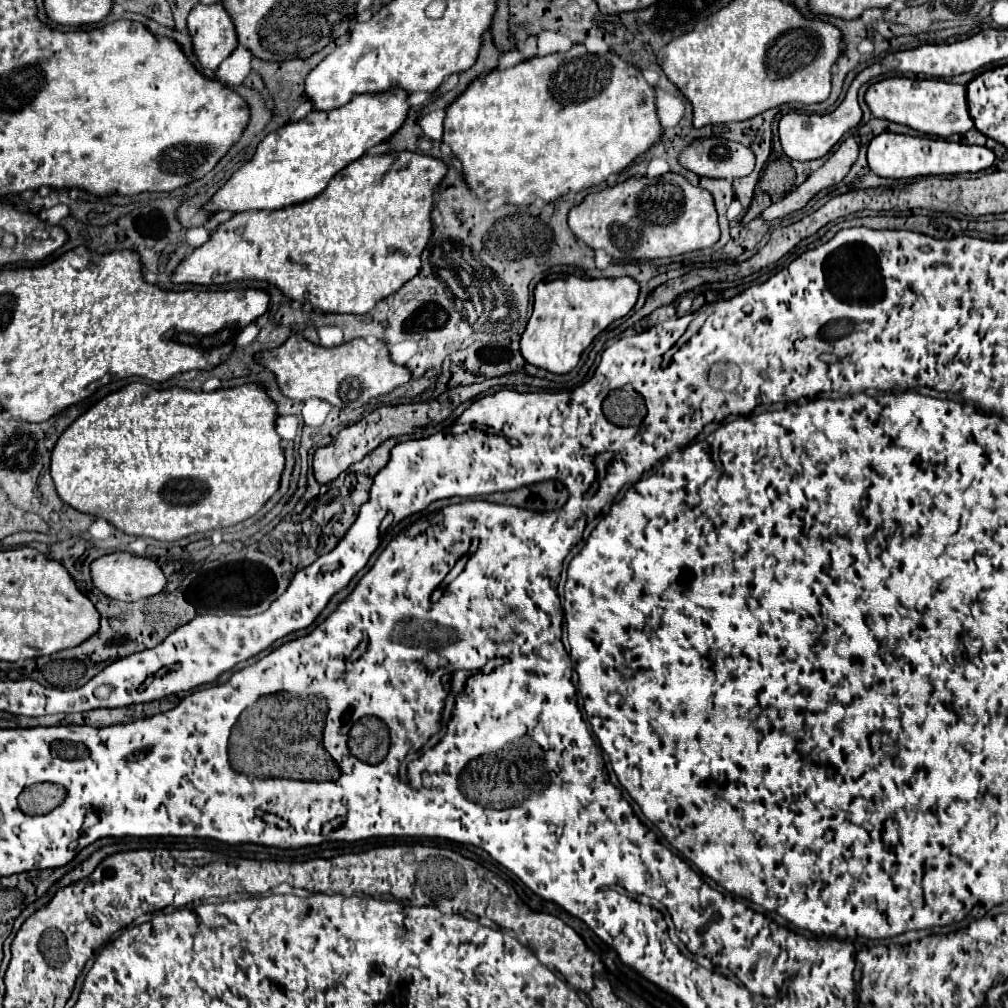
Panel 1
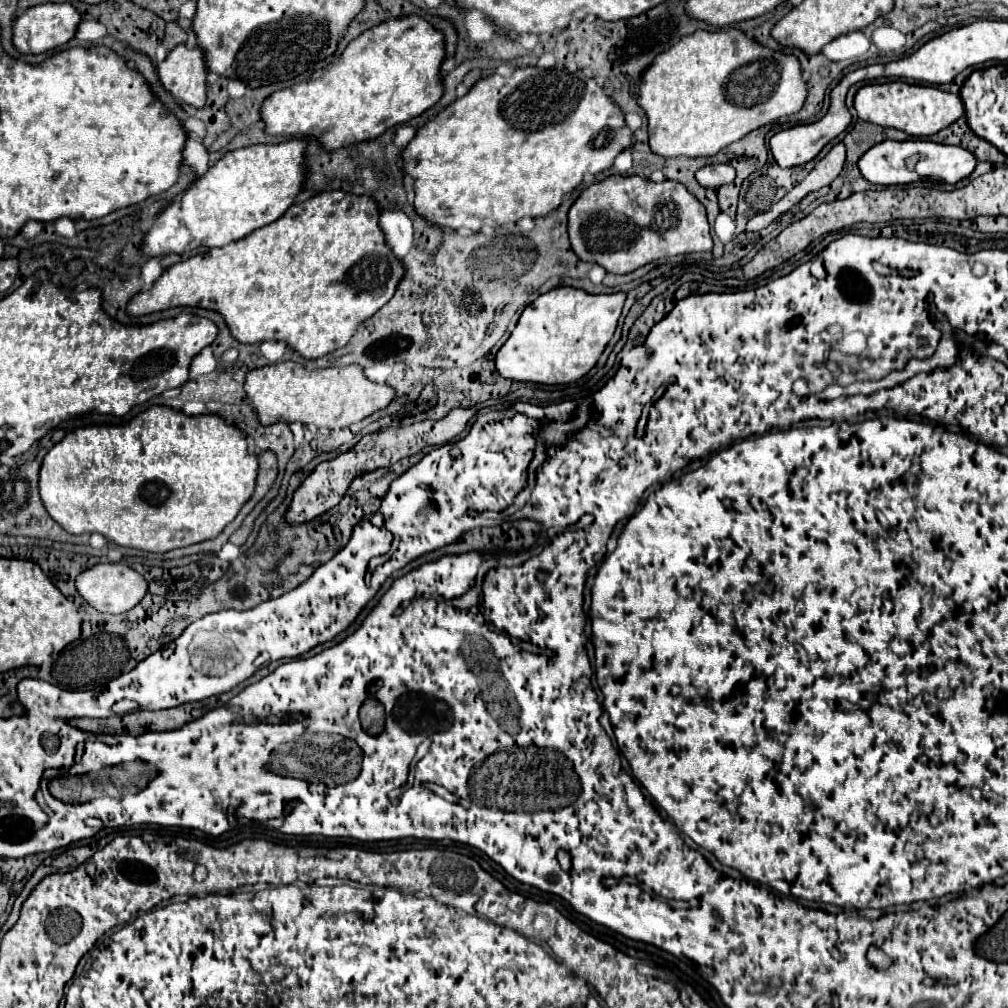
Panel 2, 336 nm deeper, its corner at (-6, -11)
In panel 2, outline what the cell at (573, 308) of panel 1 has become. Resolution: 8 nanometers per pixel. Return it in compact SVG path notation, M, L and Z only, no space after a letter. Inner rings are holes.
M559 286L545 294L541 294L535 302L531 302L519 322L515 324L513 332L499 348L495 356L495 368L503 378L519 380L519 382L535 382L535 384L569 384L585 376L599 360L601 352L605 350L607 342L613 338L617 328L617 320L621 316L621 308L625 302L623 292L615 294L587 294L583 290Z

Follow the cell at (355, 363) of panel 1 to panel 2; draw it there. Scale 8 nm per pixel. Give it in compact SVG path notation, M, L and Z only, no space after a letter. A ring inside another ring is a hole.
M277 362L251 370L245 380L245 394L251 400L261 426L275 422L301 422L315 424L317 428L343 428L387 408L395 396L395 390L387 384L367 380L359 366L309 372L295 362Z

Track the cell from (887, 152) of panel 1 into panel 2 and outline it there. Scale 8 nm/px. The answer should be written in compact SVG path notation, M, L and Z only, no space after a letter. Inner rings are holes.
M883 140L869 148L861 158L859 158L859 170L865 180L871 184L883 184L883 186L893 186L893 184L911 184L921 178L935 178L947 184L957 184L959 180L967 178L975 170L975 156L959 146L945 146L937 144L931 140L905 140L905 142L895 142L895 140Z

